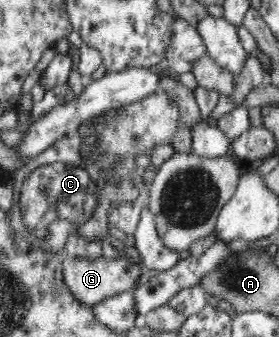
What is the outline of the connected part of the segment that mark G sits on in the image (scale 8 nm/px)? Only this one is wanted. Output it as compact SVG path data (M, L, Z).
M101 255L98 259L75 259L67 256L61 268L63 283L80 303L90 307L123 291L134 289L134 283L144 270L139 265L133 267L129 258L109 259L107 261Z

